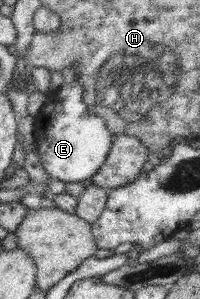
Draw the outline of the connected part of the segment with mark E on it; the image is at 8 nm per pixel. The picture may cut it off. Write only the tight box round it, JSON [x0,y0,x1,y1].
[33,79,114,183]

